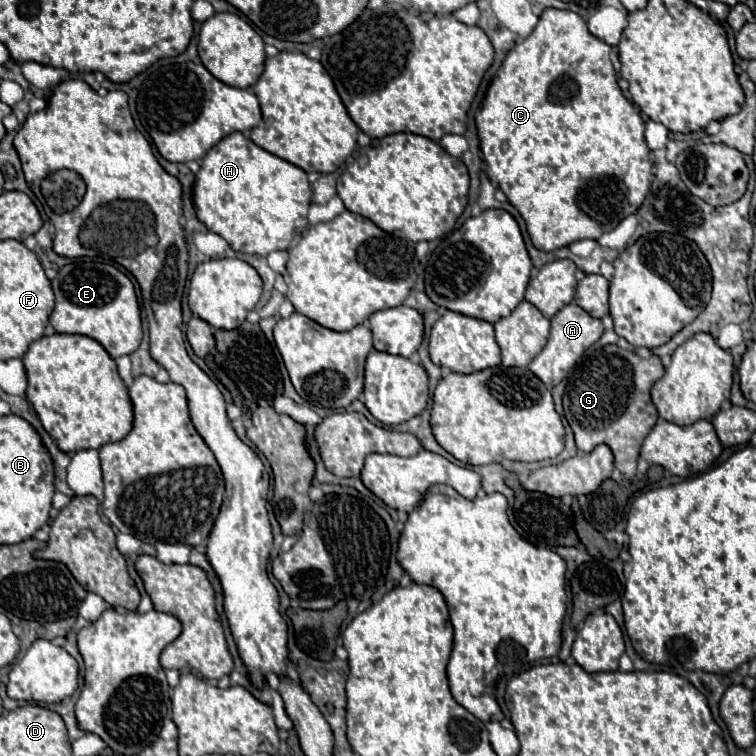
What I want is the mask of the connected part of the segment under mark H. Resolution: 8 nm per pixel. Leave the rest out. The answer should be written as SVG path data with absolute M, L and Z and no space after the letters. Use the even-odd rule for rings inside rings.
M230 133L218 145L214 145L204 155L194 181L194 209L198 221L202 221L208 231L224 237L234 251L262 257L278 249L288 249L294 237L306 229L310 195L312 191L308 175L300 167L264 151L242 133Z

